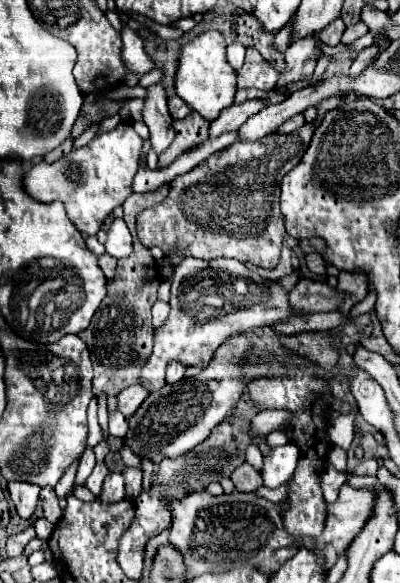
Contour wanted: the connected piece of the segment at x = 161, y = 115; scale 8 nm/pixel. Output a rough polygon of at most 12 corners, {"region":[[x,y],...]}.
{"region":[[148,88],[142,112],[152,150],[162,154],[174,140],[166,92]]}

